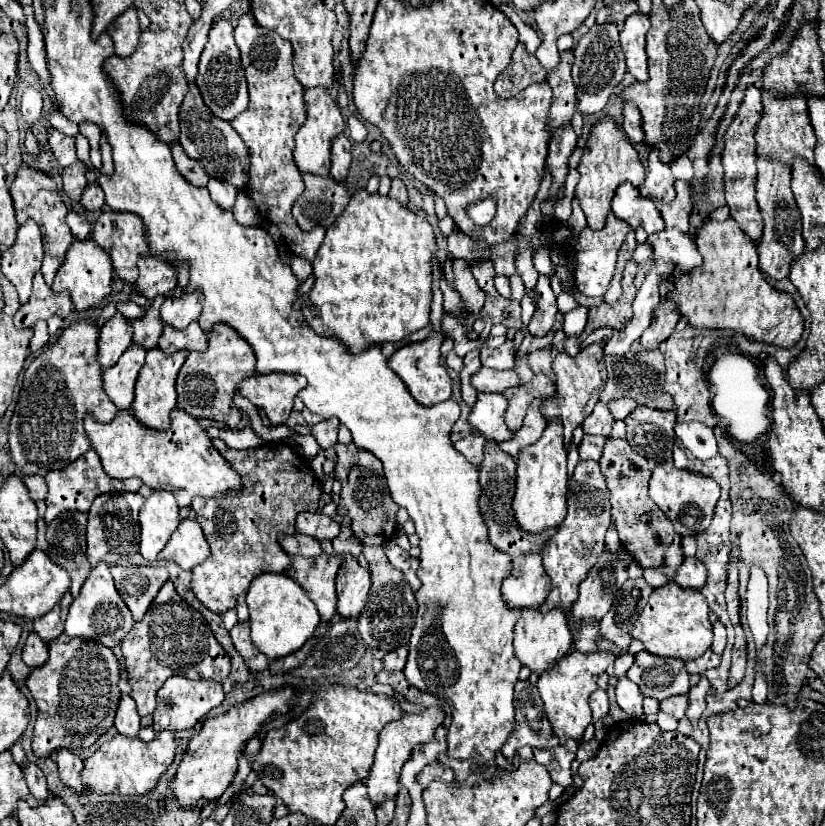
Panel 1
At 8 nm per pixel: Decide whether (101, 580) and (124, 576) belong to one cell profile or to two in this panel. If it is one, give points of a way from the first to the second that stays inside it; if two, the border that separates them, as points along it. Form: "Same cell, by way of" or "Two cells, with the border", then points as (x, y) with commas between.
Two cells, with the border (111, 566), (111, 574), (115, 581), (117, 592), (124, 600), (129, 612), (132, 612), (135, 622)

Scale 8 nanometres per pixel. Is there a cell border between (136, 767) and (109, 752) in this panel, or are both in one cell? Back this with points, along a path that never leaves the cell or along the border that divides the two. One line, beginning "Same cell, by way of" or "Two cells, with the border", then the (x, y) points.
Same cell, by way of (127, 750)

